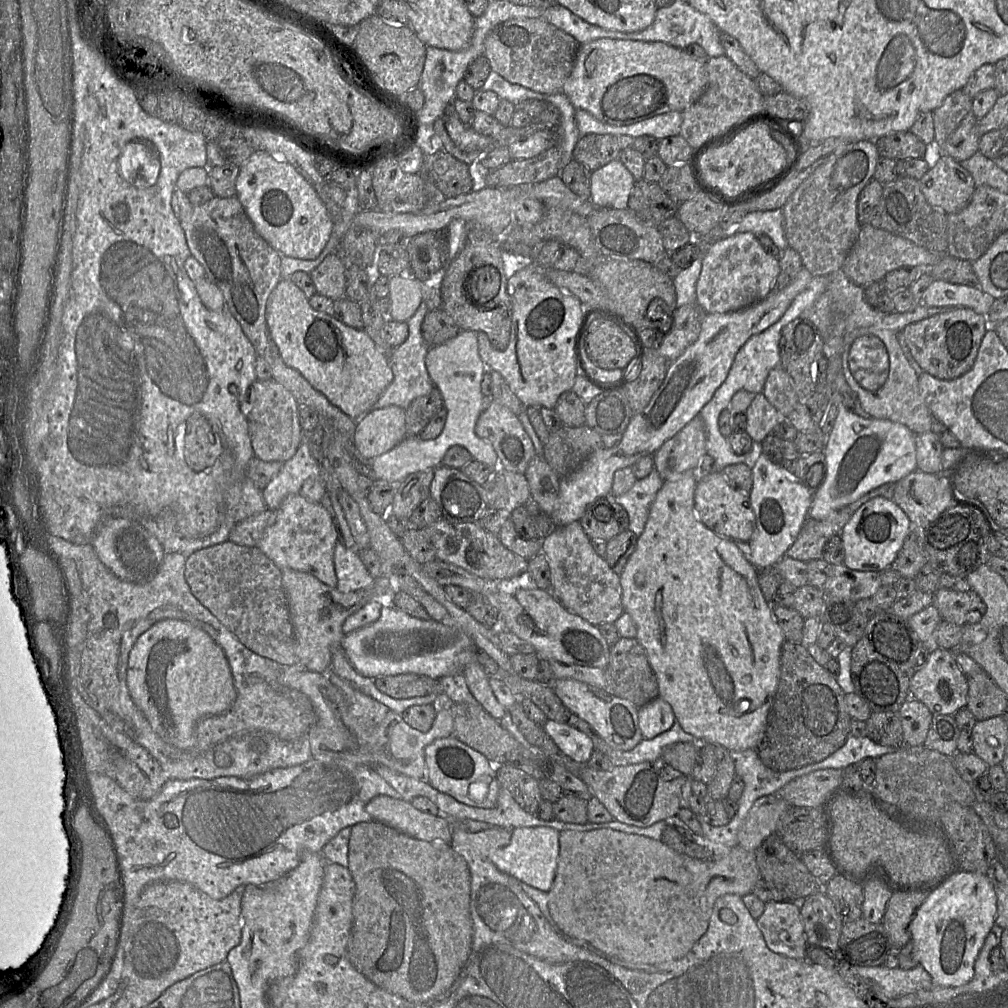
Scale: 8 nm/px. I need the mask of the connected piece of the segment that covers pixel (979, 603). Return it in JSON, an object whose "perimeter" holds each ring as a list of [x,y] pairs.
{"perimeter":[[[938,588],[933,594],[932,605],[943,621],[958,626],[978,622],[986,612],[986,605],[972,590],[966,592]]]}

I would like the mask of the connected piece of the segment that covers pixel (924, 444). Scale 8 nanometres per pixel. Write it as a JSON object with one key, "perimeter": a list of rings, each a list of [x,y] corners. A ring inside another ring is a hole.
{"perimeter":[[[932,432],[915,437],[917,470],[929,474],[942,473],[942,452],[944,447]]]}

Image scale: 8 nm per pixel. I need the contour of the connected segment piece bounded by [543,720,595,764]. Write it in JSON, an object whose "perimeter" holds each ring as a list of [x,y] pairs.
{"perimeter":[[[547,720],[543,729],[558,748],[576,762],[586,764],[595,750],[593,740],[568,723]]]}

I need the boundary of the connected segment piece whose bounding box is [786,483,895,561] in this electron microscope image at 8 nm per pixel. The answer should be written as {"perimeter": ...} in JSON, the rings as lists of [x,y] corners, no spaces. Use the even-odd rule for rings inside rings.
{"perimeter":[[[885,483],[866,493],[853,503],[833,512],[825,519],[807,518],[797,539],[787,550],[786,556],[801,561],[822,559],[822,552],[826,542],[831,537],[840,535],[844,525],[860,506],[876,497],[893,500],[894,490],[895,483]]]}

